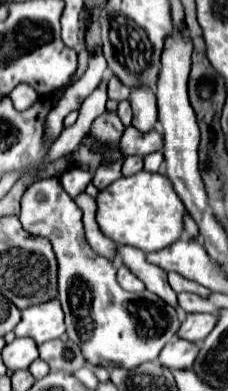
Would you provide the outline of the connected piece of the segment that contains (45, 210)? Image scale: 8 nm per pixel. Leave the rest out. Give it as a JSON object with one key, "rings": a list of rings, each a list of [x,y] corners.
{"rings":[[[58,177],[42,179],[30,185],[22,195],[22,211],[18,217],[30,235],[40,235],[50,239],[54,247],[54,253],[58,257],[58,299],[66,315],[66,335],[70,337],[72,343],[76,343],[82,349],[86,363],[92,367],[108,367],[108,369],[114,365],[122,369],[136,369],[146,361],[154,361],[160,355],[162,347],[176,335],[180,327],[180,313],[150,291],[130,293],[118,285],[116,267],[112,265],[112,261],[94,253],[86,243],[80,207],[62,189]]]}

